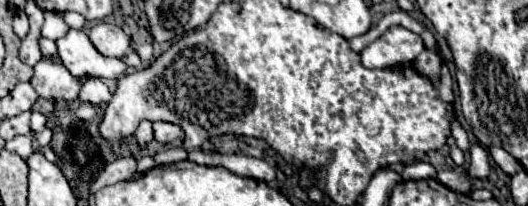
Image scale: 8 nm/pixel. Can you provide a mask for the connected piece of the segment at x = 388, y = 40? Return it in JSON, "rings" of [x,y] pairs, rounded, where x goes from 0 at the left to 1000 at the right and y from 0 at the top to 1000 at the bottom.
{"rings":[[[741,131],[725,180],[684,248],[684,316],[695,335],[767,316],[782,296],[801,238],[805,228],[794,170],[763,131]]]}

